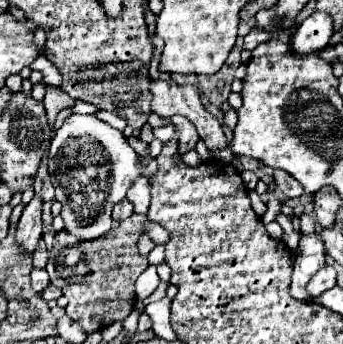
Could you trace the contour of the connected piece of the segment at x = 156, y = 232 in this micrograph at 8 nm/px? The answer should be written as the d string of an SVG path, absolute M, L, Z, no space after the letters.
M154 222L146 224L146 234L154 240L154 244L166 244L170 240L170 232L166 232L160 224L154 224Z

